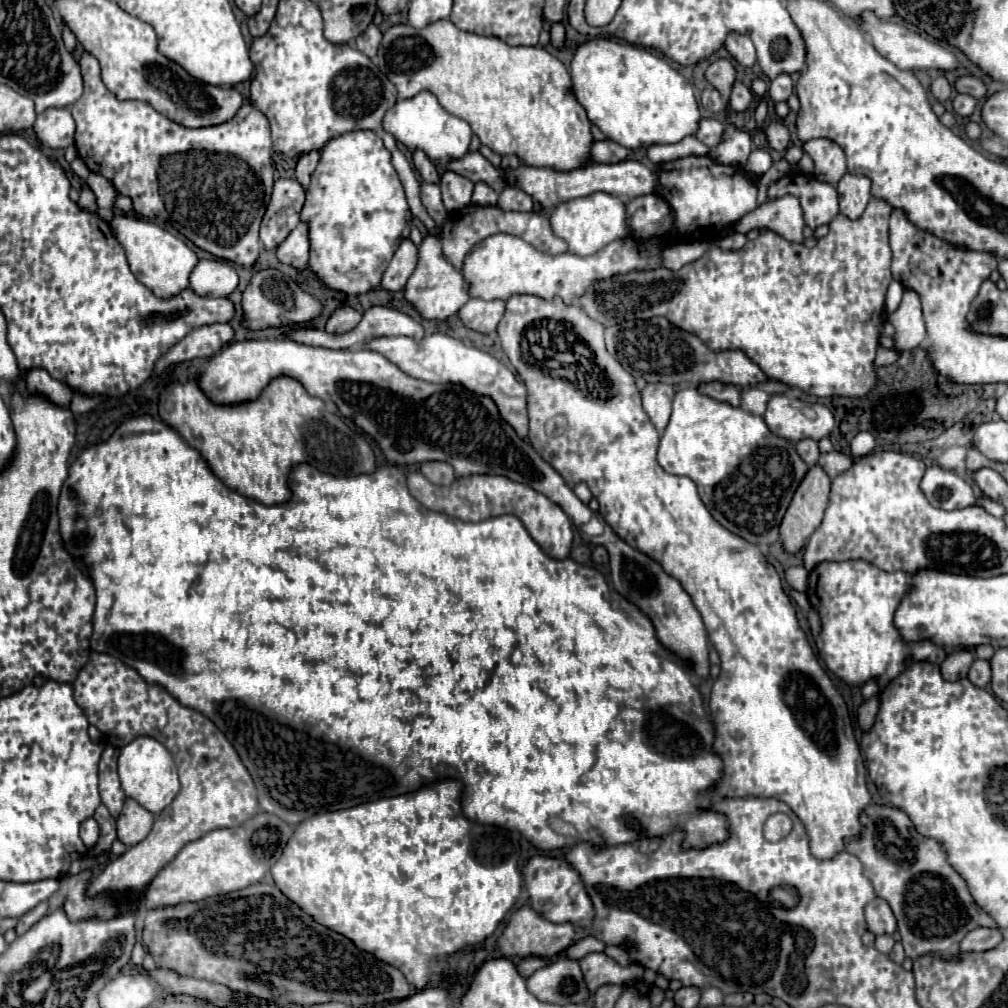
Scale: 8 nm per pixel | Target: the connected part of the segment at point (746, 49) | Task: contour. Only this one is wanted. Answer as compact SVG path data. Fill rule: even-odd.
M730 33L724 47L728 49L728 53L730 53L742 67L752 67L752 65L756 65L756 49L754 49L754 43L750 41L748 35Z

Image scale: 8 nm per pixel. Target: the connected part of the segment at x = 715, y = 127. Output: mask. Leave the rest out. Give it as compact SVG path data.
M700 119L700 129L696 129L694 137L708 147L714 147L720 141L724 125L718 119Z

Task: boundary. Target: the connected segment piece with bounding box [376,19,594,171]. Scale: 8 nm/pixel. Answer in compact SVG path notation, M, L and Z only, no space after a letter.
M450 19L436 21L424 29L394 25L384 33L376 63L380 71L396 85L400 99L410 99L420 91L430 91L452 115L470 123L480 143L498 155L516 155L522 163L548 169L582 169L592 163L590 151L594 137L590 121L574 95L568 95L570 75L566 67L542 45L510 47L496 37L480 37L460 31Z

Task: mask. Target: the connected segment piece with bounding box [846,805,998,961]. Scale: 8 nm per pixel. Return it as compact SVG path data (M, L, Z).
M870 805L860 819L864 831L846 845L846 851L860 859L876 895L890 903L898 919L906 957L914 961L924 953L956 953L950 947L958 947L968 931L978 927L998 929L996 921L972 899L964 877L948 863L944 845L922 837L904 811L888 805Z

